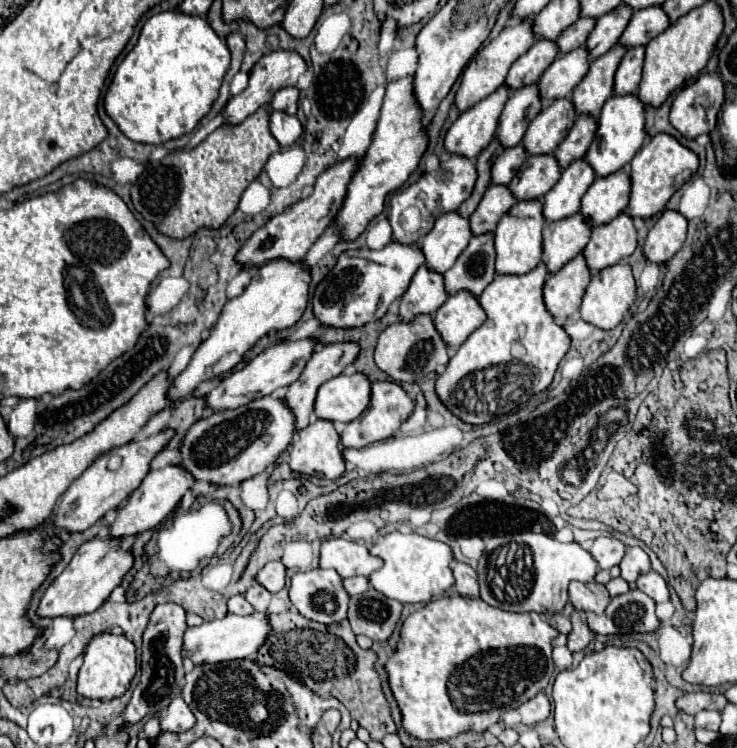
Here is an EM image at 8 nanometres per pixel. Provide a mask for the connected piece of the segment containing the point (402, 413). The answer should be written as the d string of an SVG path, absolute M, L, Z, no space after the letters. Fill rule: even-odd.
M374 382L368 410L362 412L360 418L356 418L344 426L344 430L340 432L340 442L346 448L360 448L360 446L364 448L372 442L386 440L400 430L400 426L408 420L412 410L414 410L414 400L408 396L408 392L400 384L396 384L396 382Z

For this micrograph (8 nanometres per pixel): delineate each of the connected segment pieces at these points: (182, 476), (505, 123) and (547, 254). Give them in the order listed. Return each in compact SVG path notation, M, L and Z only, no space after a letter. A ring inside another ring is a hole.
M168 464L160 470L148 472L142 484L130 494L128 504L118 510L118 518L114 520L114 524L110 524L110 536L118 538L118 536L130 536L130 534L152 530L176 508L176 504L192 488L192 484L194 484L194 476L190 476L190 472L182 472L178 464Z
M536 84L518 88L518 92L512 92L498 124L498 136L502 146L508 148L508 146L520 144L530 120L542 110L542 106L544 106L542 96L538 96Z
M576 212L574 216L568 216L566 220L554 220L544 226L544 262L548 266L548 272L554 274L560 270L568 260L572 260L584 246L586 240L590 240L590 220L582 216L582 212Z

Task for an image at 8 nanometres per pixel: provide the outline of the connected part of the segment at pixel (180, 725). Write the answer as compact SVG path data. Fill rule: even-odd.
M176 696L170 706L162 712L162 730L168 732L186 732L196 724L194 714L182 700L182 696Z

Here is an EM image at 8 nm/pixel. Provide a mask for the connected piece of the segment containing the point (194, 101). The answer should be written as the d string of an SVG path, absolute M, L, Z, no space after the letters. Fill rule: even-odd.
M178 10L160 12L148 18L142 26L138 44L126 54L114 72L114 78L104 96L106 114L118 124L118 128L134 142L140 144L164 144L172 138L184 136L210 112L222 78L230 66L230 52L226 40L218 38L202 16L186 16Z

